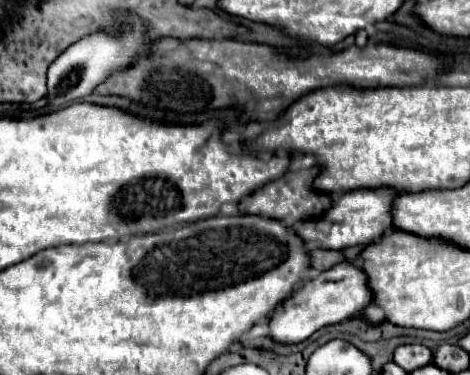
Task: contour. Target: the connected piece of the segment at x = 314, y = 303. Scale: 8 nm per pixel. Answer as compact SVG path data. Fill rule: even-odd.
M342 262L318 274L316 278L304 282L294 296L284 300L280 310L274 312L268 322L268 328L270 328L268 336L278 344L300 344L320 328L328 324L338 324L356 316L368 304L370 304L370 288L366 284L366 274L360 268L348 262Z

